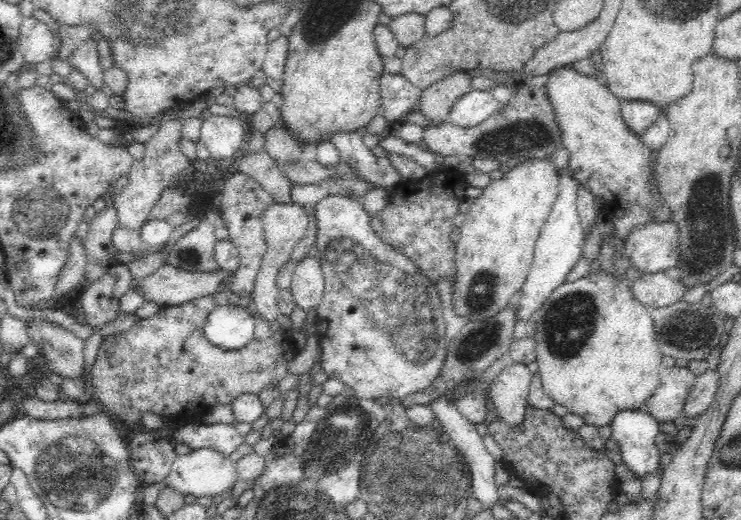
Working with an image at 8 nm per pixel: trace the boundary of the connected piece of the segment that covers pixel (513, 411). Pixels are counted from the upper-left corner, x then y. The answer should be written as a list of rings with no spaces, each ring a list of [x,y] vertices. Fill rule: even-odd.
[[[508,362],[489,386],[488,395],[494,404],[494,413],[510,427],[517,429],[524,420],[532,375],[527,365]]]

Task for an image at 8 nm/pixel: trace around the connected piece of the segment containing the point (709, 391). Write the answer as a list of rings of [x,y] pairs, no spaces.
[[[708,369],[699,374],[688,394],[680,416],[686,416],[688,420],[698,418],[711,405],[719,384],[719,376],[716,370]]]

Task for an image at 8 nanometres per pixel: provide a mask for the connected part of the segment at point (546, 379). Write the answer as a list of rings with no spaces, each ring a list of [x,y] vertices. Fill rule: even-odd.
[[[604,270],[589,272],[574,282],[564,281],[552,291],[550,298],[535,312],[535,353],[537,372],[550,398],[566,406],[568,411],[582,417],[585,424],[600,427],[609,425],[612,417],[621,410],[643,409],[645,400],[652,396],[660,384],[661,360],[664,355],[658,348],[657,333],[648,313],[648,304],[642,304],[632,295],[631,281],[622,275],[616,279]]]

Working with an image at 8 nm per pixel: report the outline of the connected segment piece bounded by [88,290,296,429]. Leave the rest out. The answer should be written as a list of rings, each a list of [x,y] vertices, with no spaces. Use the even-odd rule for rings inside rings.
[[[231,290],[222,293],[214,292],[210,296],[194,298],[190,302],[176,306],[163,306],[154,316],[138,319],[130,330],[103,338],[88,378],[89,388],[104,411],[110,415],[116,414],[119,423],[129,429],[135,429],[141,424],[140,418],[144,412],[163,417],[171,414],[191,416],[202,406],[231,404],[236,396],[258,394],[266,386],[276,385],[287,376],[289,362],[296,354],[296,349],[288,328],[276,331],[270,326],[271,322],[258,316],[252,296],[242,297]],[[222,304],[241,306],[255,318],[253,340],[242,349],[222,350],[214,346],[204,335],[206,318]]]

